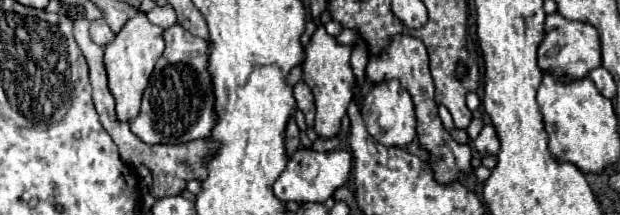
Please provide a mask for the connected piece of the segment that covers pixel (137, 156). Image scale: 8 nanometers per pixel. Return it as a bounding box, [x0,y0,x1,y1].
[74,16,216,198]

